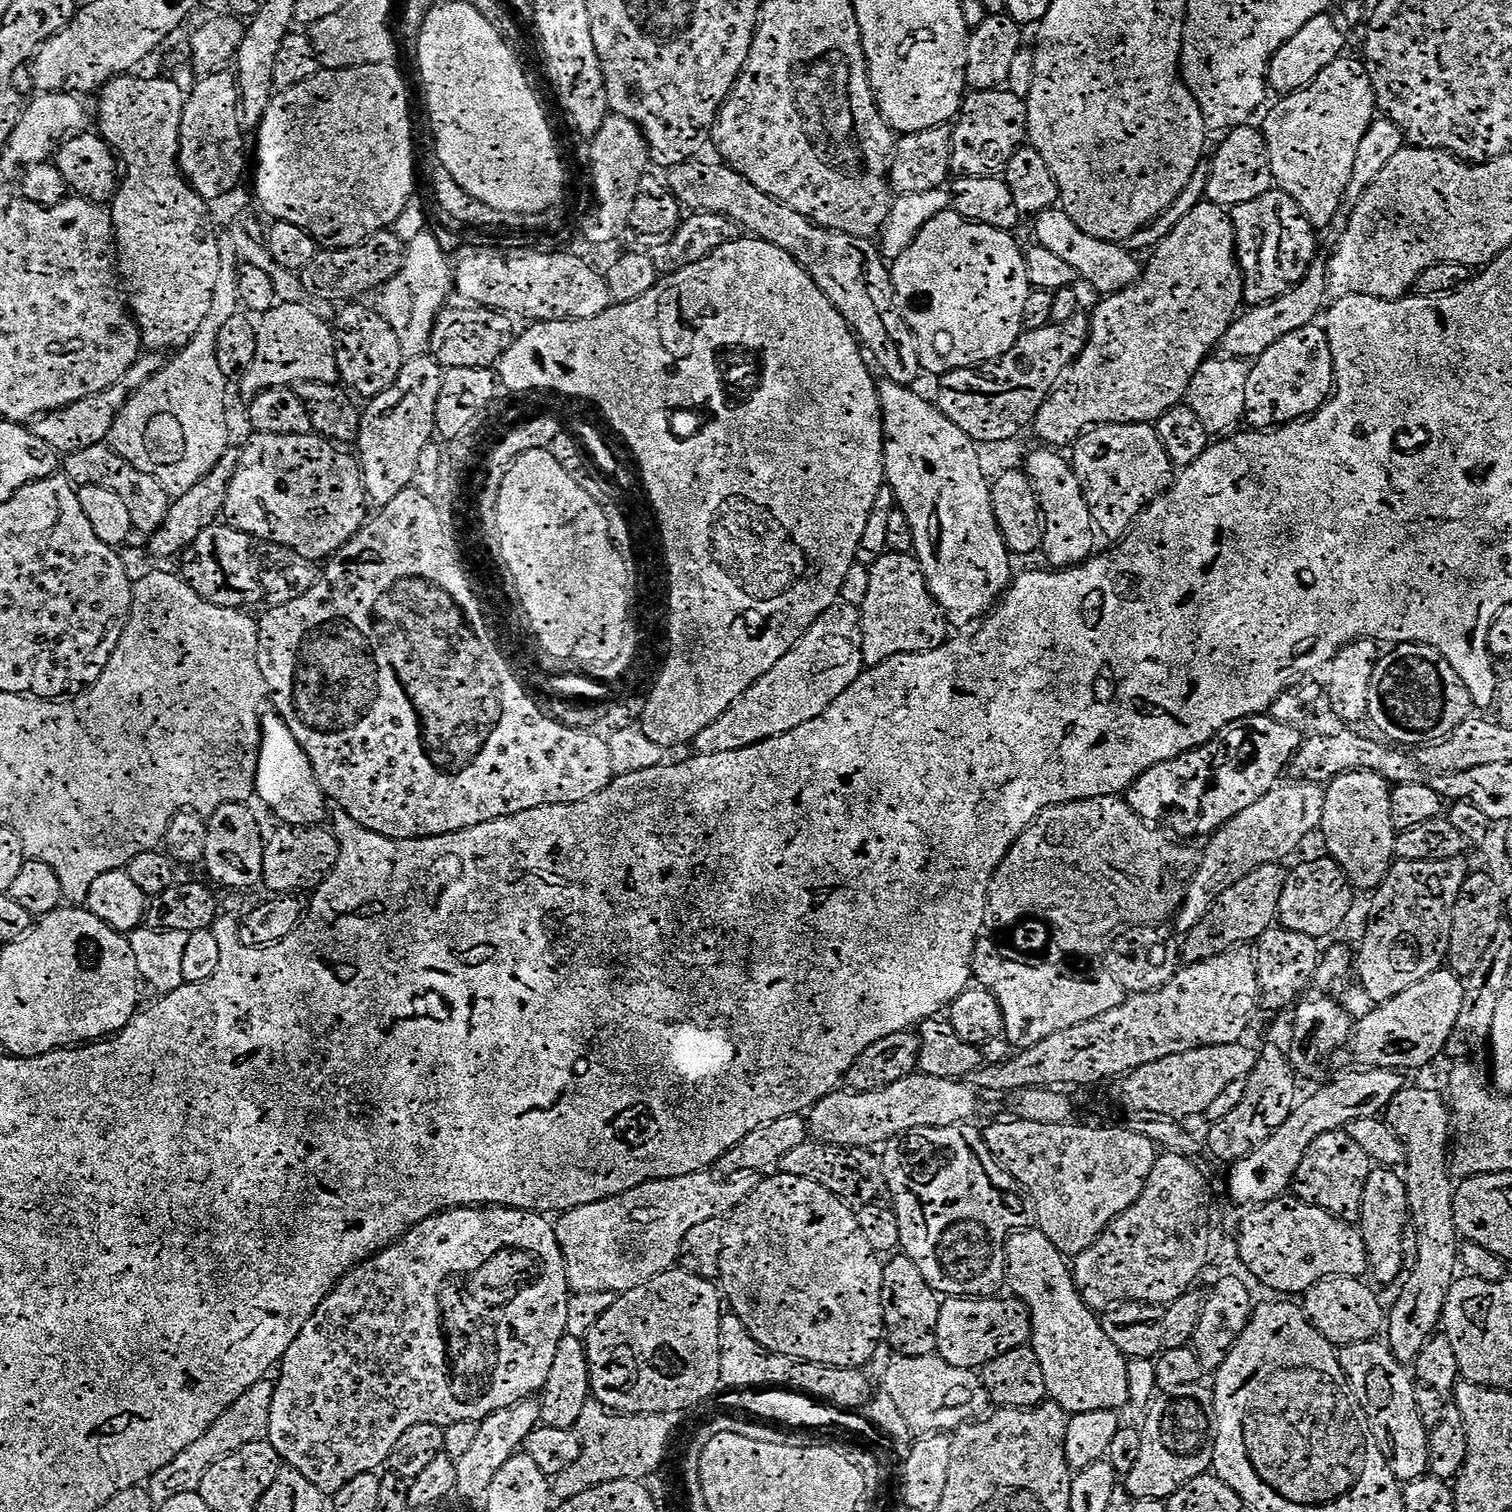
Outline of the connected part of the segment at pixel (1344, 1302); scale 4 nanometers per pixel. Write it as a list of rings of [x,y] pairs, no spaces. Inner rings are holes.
[[[1327,1276],[1310,1285],[1302,1296],[1302,1307],[1308,1321],[1334,1346],[1375,1340],[1386,1324],[1386,1308],[1358,1276]]]

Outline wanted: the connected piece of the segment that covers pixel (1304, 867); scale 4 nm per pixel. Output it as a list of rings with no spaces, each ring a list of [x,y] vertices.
[[[1331,858],[1323,859],[1308,860],[1285,875],[1278,913],[1279,923],[1283,927],[1317,938],[1325,938],[1343,926],[1352,908],[1354,893],[1353,885],[1348,883],[1348,875],[1340,869],[1339,862]]]

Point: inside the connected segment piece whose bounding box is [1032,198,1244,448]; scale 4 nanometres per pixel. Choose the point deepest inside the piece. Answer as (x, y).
(1145, 342)

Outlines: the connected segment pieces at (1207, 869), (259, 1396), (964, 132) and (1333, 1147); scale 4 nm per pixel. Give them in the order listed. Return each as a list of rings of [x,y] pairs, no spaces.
[[[1292,778],[1292,781],[1281,782],[1275,788],[1271,788],[1250,810],[1242,810],[1242,814],[1235,816],[1230,822],[1223,824],[1217,832],[1212,833],[1208,844],[1204,848],[1204,853],[1200,856],[1200,865],[1196,868],[1196,873],[1192,876],[1192,881],[1188,884],[1188,893],[1183,893],[1184,909],[1177,911],[1174,916],[1174,928],[1177,933],[1187,934],[1198,922],[1212,909],[1212,904],[1222,893],[1234,882],[1238,882],[1246,874],[1250,874],[1258,866],[1263,864],[1275,864],[1284,862],[1284,859],[1311,834],[1317,831],[1322,822],[1322,810],[1324,809],[1324,788],[1318,784],[1311,784],[1309,780]]]
[[[268,1376],[252,1383],[229,1407],[219,1414],[218,1418],[211,1423],[202,1435],[196,1438],[194,1442],[190,1442],[166,1466],[152,1472],[147,1479],[149,1482],[146,1482],[146,1487],[153,1505],[161,1505],[166,1497],[176,1495],[179,1492],[195,1491],[200,1480],[204,1477],[204,1470],[208,1467],[210,1460],[219,1457],[221,1454],[231,1452],[252,1435],[267,1431],[274,1388],[275,1381]]]
[[[1007,87],[981,88],[965,95],[952,128],[952,172],[987,176],[1007,169],[1010,158],[1029,139],[1028,102]]]
[[[1339,1130],[1315,1137],[1306,1150],[1302,1162],[1296,1171],[1294,1195],[1298,1200],[1305,1200],[1337,1216],[1340,1220],[1359,1221],[1362,1206],[1362,1190],[1366,1190],[1366,1178],[1370,1178],[1374,1161],[1372,1157],[1348,1136],[1347,1131]]]

